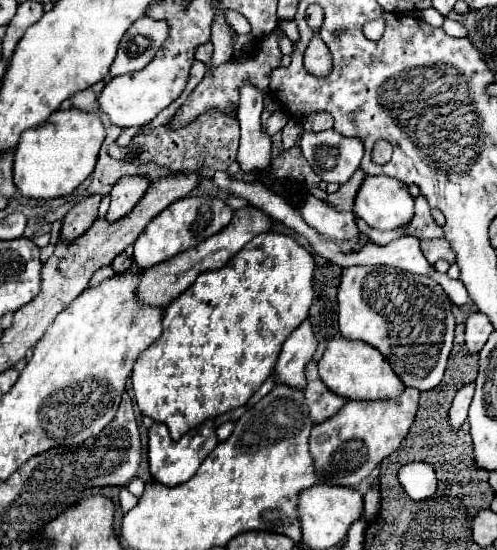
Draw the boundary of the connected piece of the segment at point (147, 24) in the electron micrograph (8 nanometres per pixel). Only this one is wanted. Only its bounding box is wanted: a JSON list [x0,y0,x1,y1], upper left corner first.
[109,16,165,76]

